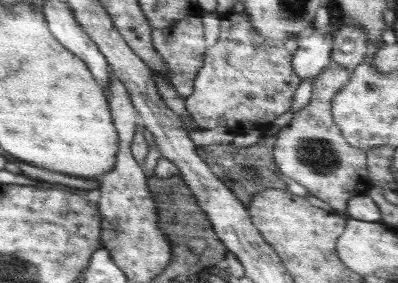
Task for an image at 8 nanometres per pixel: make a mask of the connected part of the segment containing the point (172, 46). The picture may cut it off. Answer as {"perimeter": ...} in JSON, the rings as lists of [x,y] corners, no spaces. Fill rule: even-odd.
{"perimeter":[[[199,16],[185,17],[185,19],[177,21],[172,28],[151,29],[153,47],[167,62],[171,84],[181,98],[186,98],[193,93],[195,78],[203,67],[204,53],[208,49],[203,33],[203,22]]]}

